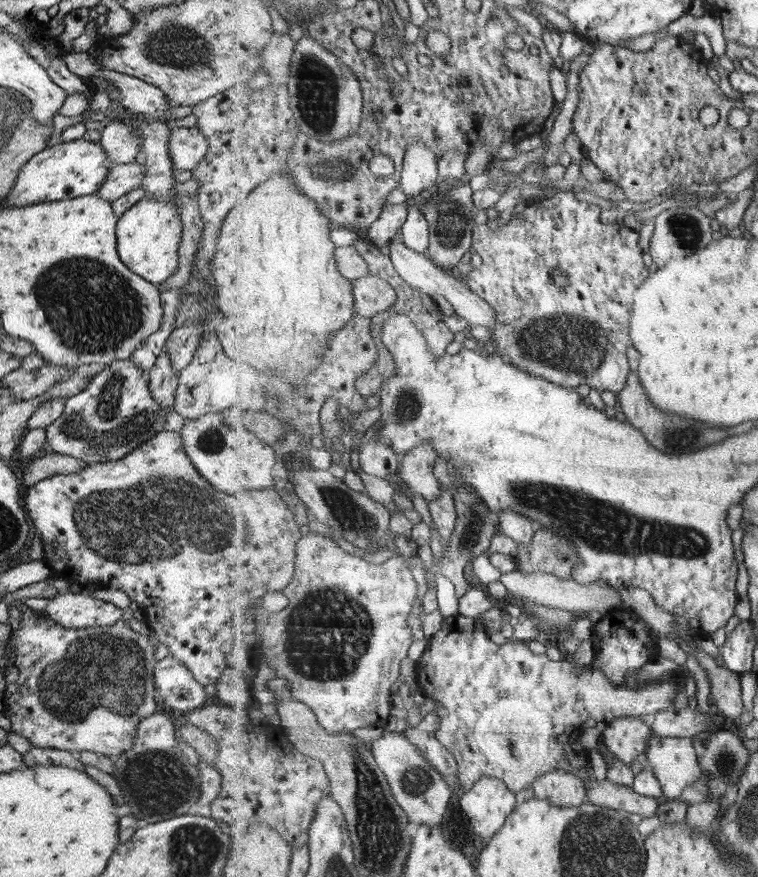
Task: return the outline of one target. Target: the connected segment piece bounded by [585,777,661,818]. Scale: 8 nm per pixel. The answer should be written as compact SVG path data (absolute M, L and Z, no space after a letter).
M595 777L591 779L590 783L585 784L588 792L587 798L591 803L638 814L643 818L655 816L661 800L639 794L633 786L626 787L622 784L615 784L608 778L602 781Z

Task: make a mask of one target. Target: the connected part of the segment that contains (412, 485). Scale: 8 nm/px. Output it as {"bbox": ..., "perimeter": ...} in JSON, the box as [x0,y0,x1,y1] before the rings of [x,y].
{"bbox":[397,442,443,502],"perimeter":[[[429,442],[401,456],[401,465],[397,473],[405,486],[405,492],[420,494],[427,502],[437,500],[443,494],[441,483],[433,476],[433,466],[437,458],[439,454]]]}

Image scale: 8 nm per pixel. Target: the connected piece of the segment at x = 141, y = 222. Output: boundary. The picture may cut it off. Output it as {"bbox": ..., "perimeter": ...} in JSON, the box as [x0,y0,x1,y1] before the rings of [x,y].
{"bbox":[116,197,181,286],"perimeter":[[[143,197],[132,204],[116,220],[116,253],[131,271],[158,286],[178,267],[179,238],[181,238],[180,208],[171,201]]]}

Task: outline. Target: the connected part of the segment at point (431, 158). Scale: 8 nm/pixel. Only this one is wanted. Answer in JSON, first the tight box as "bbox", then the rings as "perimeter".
{"bbox":[399,142,437,197],"perimeter":[[[422,142],[409,145],[404,169],[400,172],[399,186],[408,197],[419,196],[437,184],[436,154]]]}

